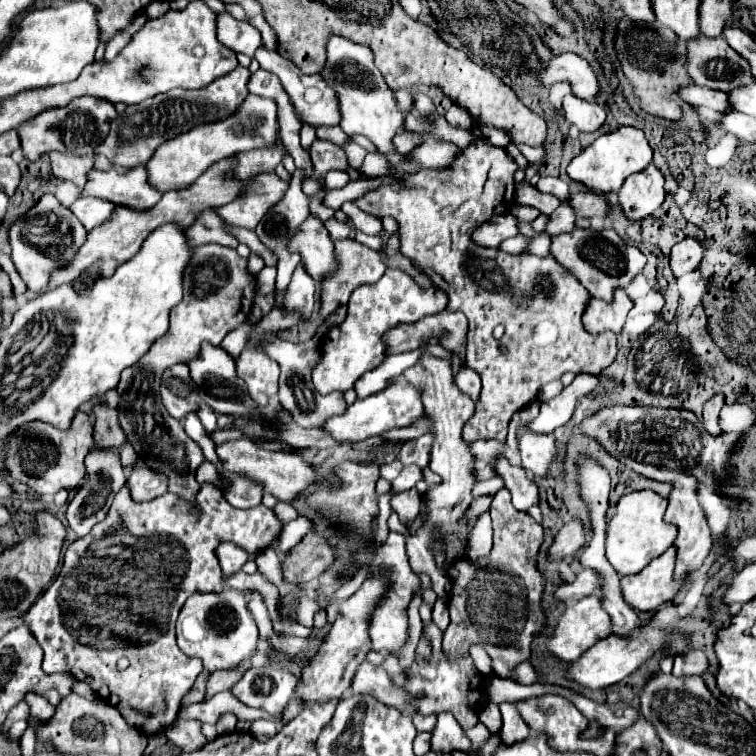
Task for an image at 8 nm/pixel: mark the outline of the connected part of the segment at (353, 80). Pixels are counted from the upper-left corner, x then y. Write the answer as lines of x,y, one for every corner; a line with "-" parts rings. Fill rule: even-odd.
332,37
328,41
328,61
322,77
336,91
342,113
342,131
350,135
368,137
382,153
394,153
394,135
404,131
404,113
398,109
394,91
388,89
382,73
374,67
372,51
350,39

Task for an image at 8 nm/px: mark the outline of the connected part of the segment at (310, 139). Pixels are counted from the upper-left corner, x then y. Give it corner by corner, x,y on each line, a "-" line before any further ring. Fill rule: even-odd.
302,123
300,138
302,147
308,152
312,143
317,139
315,128
306,123

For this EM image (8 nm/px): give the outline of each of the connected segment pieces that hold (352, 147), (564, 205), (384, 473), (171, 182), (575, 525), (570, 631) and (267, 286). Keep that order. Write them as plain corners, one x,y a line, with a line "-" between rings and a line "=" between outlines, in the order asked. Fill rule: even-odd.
350,143
350,145
346,145
346,147
344,147
344,151
346,151
346,155
348,155
348,163
350,163
354,169
358,169
358,167
364,163
366,149
362,149
360,145
=
562,201
560,207
550,215
550,223
546,225
546,231
550,235
560,235
560,233
568,233
574,227
576,227
576,213
574,209
570,209
570,201
=
398,459
392,461
392,463
382,463
380,465
380,477
388,479
388,481
394,481
400,475
400,471
402,471
402,463
=
248,95
242,105
234,111
234,115
226,117
224,121
198,125
166,143
162,143
154,157
148,161
148,177
160,193
170,189
184,189
190,187
210,165
242,151
262,149
262,147
276,147
278,135
278,117
276,117
276,103
272,99
264,99
260,95
=
580,519
566,523
560,529
560,533
554,537
554,543
548,551
548,561
562,559
562,557
578,553
582,549
582,545
586,543
586,533
588,533
588,529
584,527
584,523
=
588,595
564,611
548,641
548,649
562,661
576,661
594,641
608,635
610,615
602,609
598,595
=
265,266
257,276
256,294
267,294
274,291
276,275
276,267

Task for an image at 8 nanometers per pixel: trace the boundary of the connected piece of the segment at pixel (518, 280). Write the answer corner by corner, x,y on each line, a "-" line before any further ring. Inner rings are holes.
480,139
464,149
450,169
422,169
408,181
406,189
394,183
356,201
370,215
390,215
398,221
404,257
412,259
432,279
434,287
448,295
448,311
462,311
468,317
466,365
482,377
482,393
474,417
464,425
466,441
506,441
512,415
532,403
542,385
568,371
598,375
614,363
618,353
614,333
592,335
584,329
582,313
592,297
552,255
502,253
500,261
500,249
482,249
470,241
470,233
490,221
498,205
510,207
516,199
510,197
516,191
516,171
516,161
502,147
-
540,273
552,275
552,301
534,291
534,279

